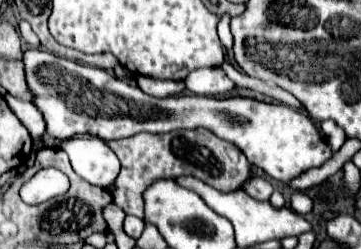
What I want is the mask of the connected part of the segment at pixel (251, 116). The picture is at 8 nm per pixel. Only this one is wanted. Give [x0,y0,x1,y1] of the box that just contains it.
[23,49,333,183]

